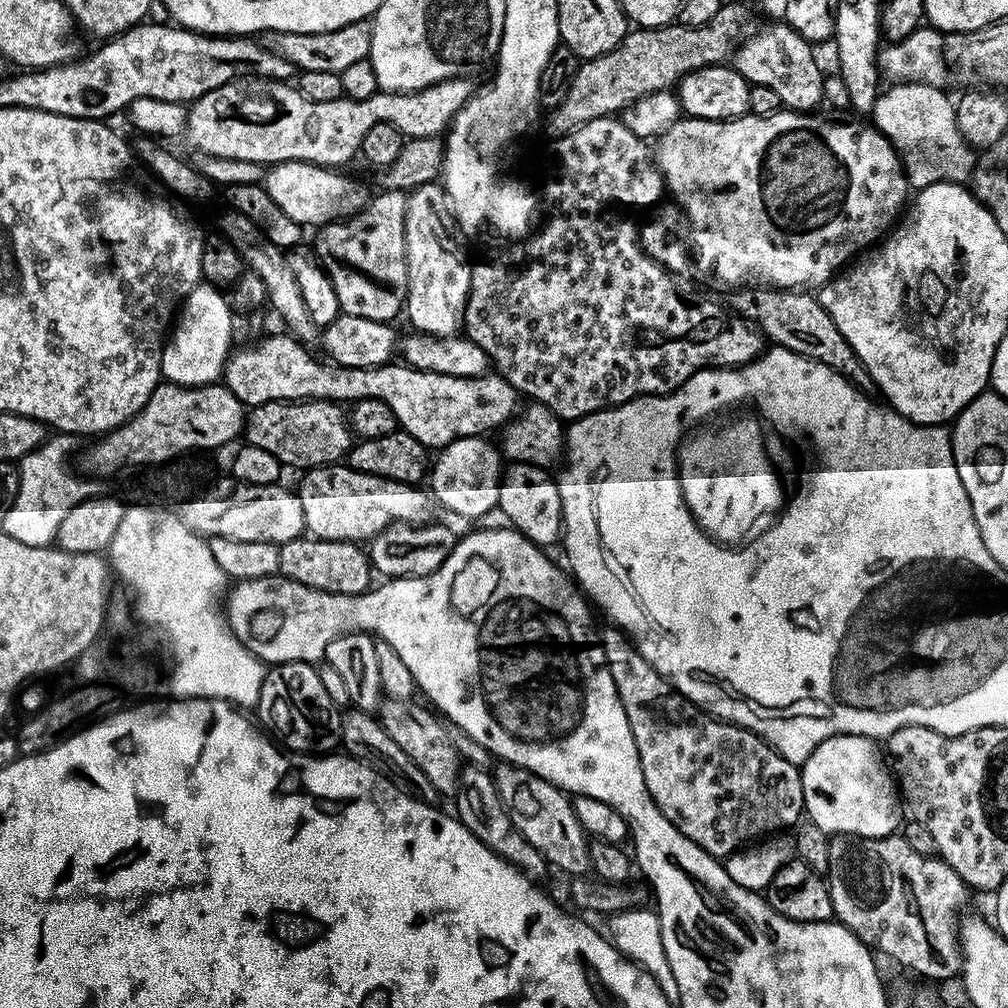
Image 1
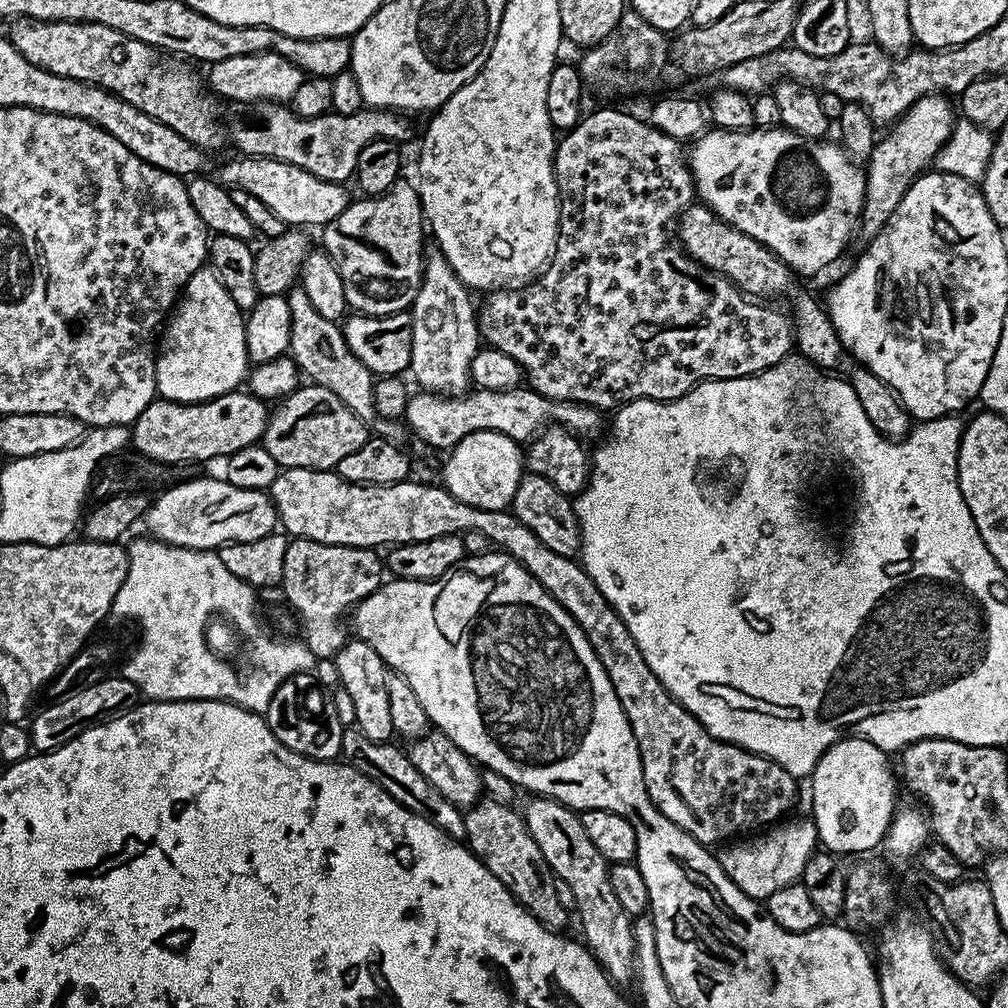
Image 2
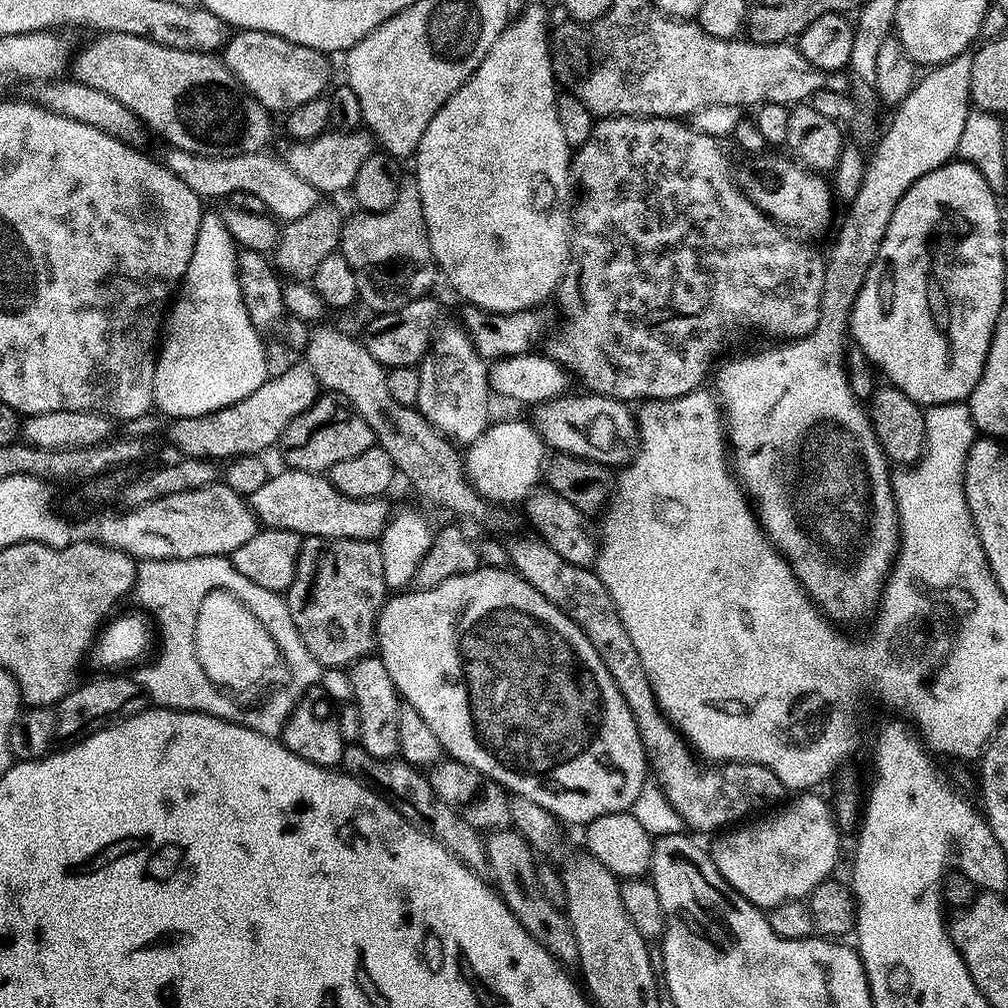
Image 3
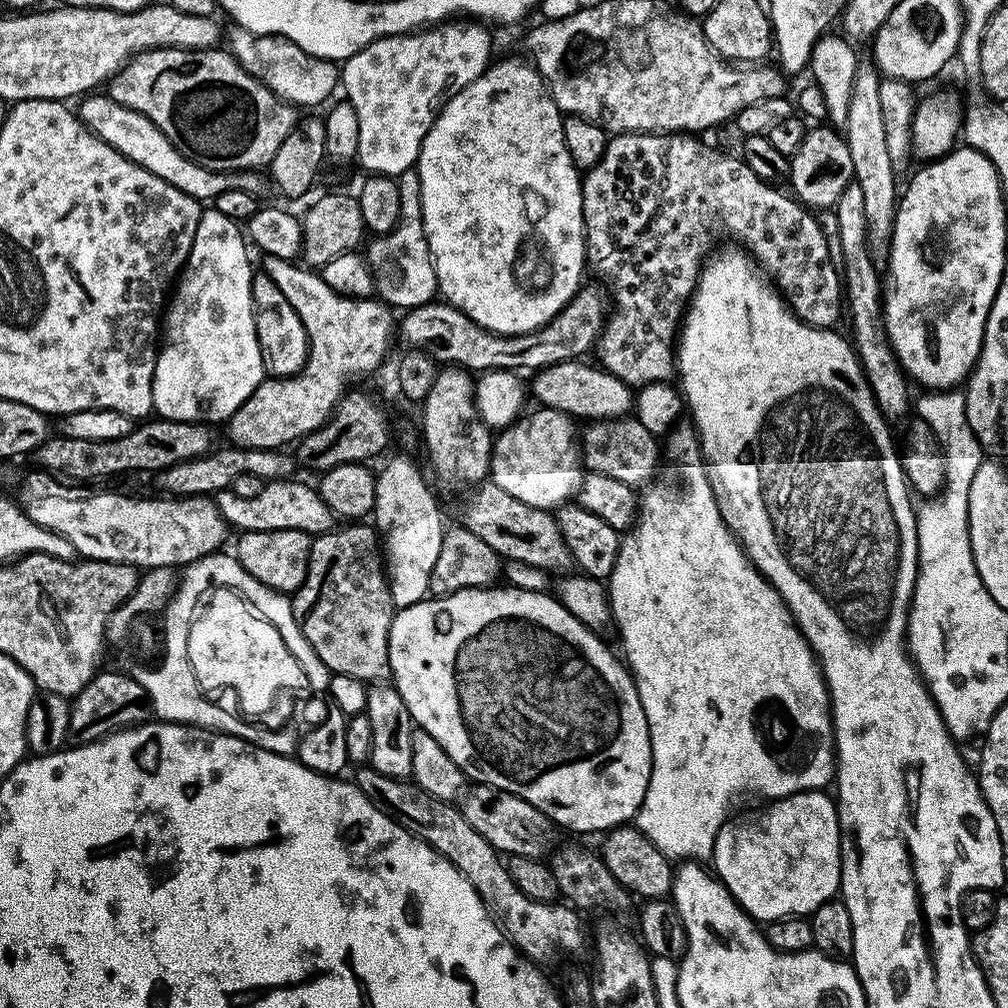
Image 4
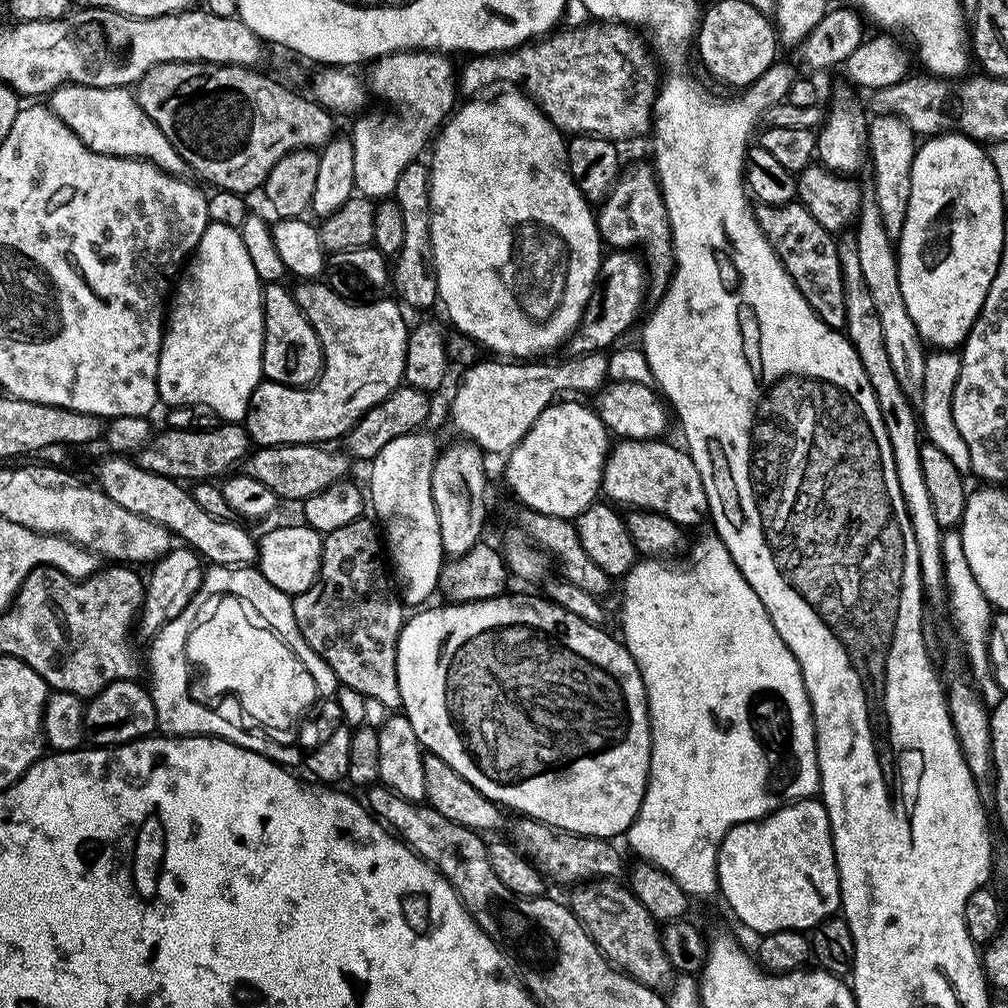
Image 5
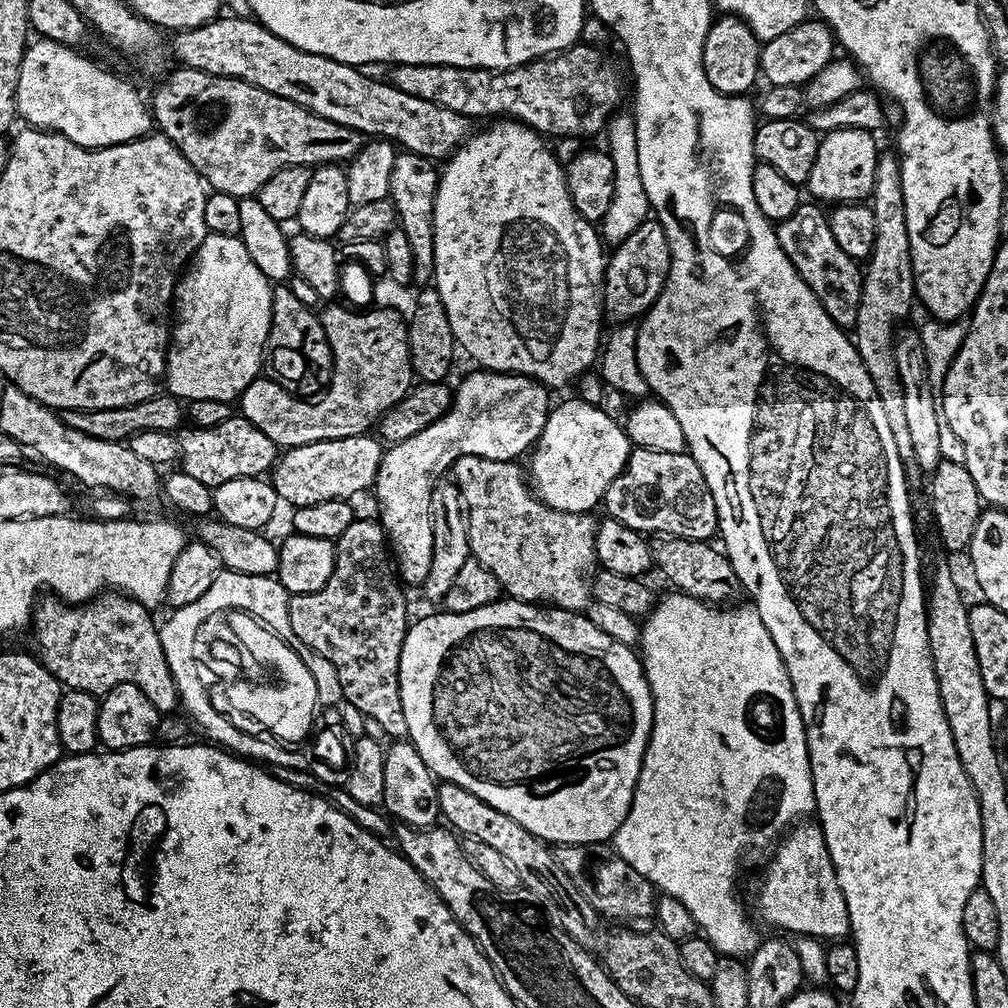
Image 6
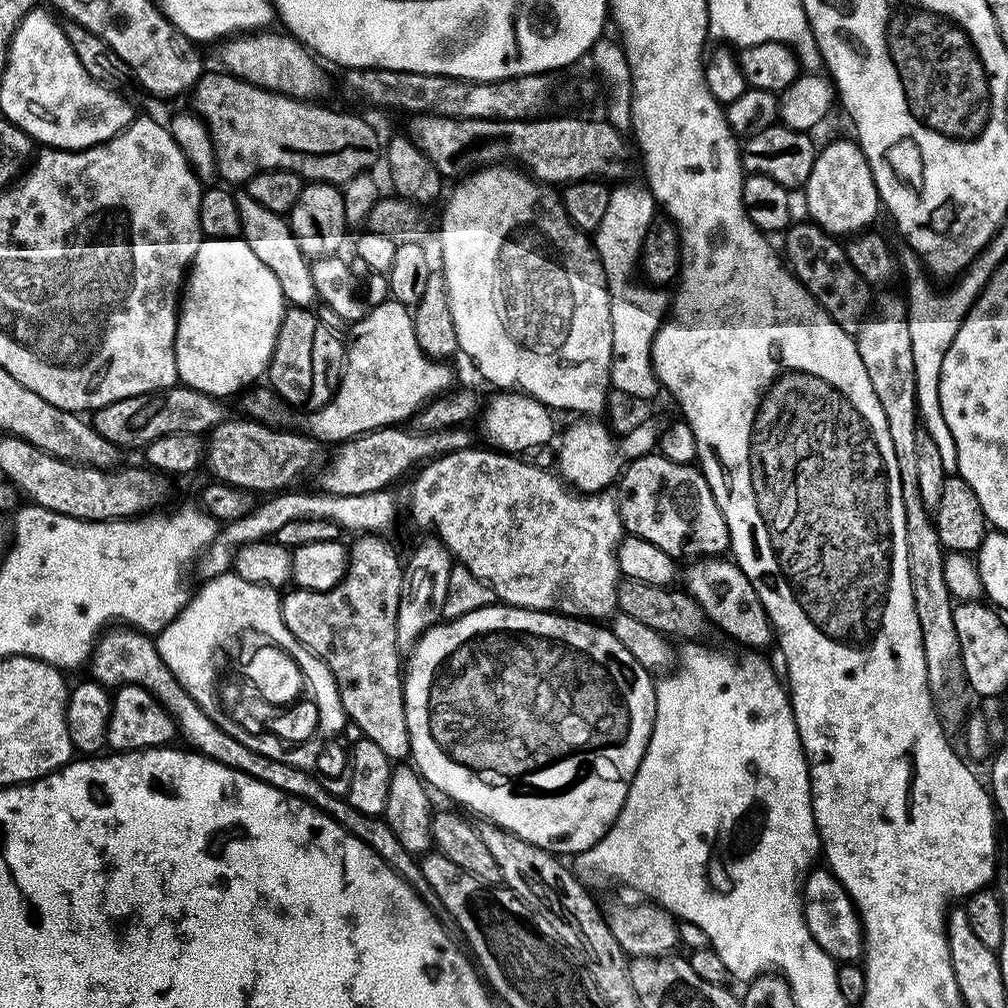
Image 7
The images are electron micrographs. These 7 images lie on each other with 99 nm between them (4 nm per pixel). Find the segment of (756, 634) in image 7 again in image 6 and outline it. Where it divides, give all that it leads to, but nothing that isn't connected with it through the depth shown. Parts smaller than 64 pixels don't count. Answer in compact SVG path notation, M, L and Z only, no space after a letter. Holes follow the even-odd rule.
M657 535L651 545L655 571L660 571L672 583L675 591L717 606L732 602L727 600L734 599L736 592L741 591L740 579L734 574L727 555L719 547L711 548L713 545L709 541Z

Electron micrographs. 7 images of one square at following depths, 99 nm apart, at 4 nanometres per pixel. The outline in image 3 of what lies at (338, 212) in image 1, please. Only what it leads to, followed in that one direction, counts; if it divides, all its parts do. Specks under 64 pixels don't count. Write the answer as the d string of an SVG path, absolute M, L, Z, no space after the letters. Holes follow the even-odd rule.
M169 147L167 151L168 153L162 156L164 167L171 170L178 178L182 178L182 182L186 182L186 186L190 186L190 190L194 190L194 194L205 201L216 200L219 196L231 198L239 192L249 192L254 194L254 198L260 199L265 209L280 222L302 218L302 214L310 214L310 210L318 202L316 188L310 186L306 178L298 178L298 174L294 174L294 170L290 170L283 159L276 157L275 160L274 157L268 156L267 151L238 154L237 156L203 156L202 154L190 154L186 150L173 147Z

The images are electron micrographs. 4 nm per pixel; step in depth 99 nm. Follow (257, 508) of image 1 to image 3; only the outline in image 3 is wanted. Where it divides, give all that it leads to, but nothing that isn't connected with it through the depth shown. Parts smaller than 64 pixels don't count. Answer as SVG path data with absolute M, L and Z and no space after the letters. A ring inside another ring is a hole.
M223 482L207 484L205 488L195 488L189 492L182 494L170 494L166 498L158 498L154 502L144 504L141 508L129 508L121 511L121 516L104 516L96 524L95 539L106 545L108 548L117 548L126 553L127 556L135 558L137 561L142 560L189 560L190 558L198 558L199 556L228 556L234 550L238 550L238 546L242 546L242 542L250 542L250 538L254 538L254 534L258 530L258 521L254 513L252 513L249 501L245 497L240 496L233 488L228 487Z

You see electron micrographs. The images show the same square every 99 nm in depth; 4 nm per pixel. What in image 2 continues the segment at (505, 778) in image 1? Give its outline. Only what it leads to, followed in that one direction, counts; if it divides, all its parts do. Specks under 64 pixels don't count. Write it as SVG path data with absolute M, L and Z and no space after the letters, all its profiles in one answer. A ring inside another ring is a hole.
M532 798L522 815L534 842L538 842L538 850L542 850L542 858L550 866L550 870L558 880L566 882L574 894L575 915L580 915L580 928L584 931L583 943L592 951L592 957L604 967L604 973L617 985L633 979L636 970L634 954L634 934L632 933L633 917L622 910L618 897L610 886L608 861L598 854L594 842L582 830L579 815L565 804L547 798Z

